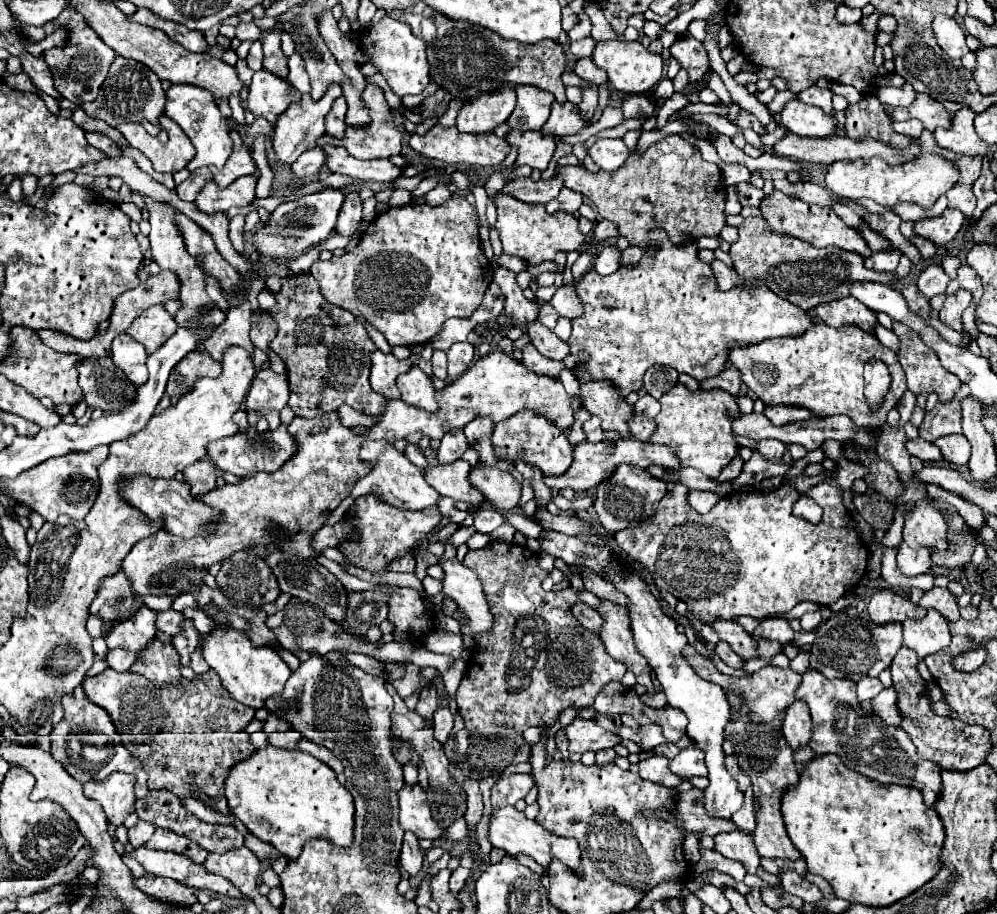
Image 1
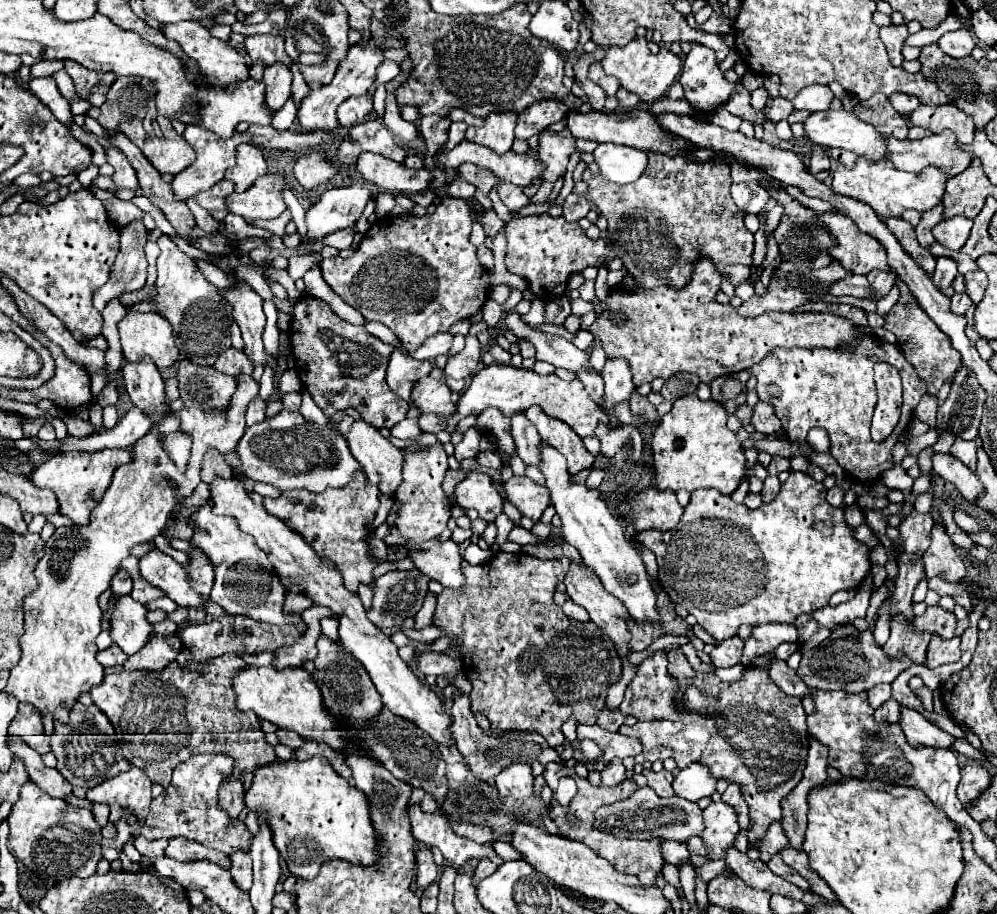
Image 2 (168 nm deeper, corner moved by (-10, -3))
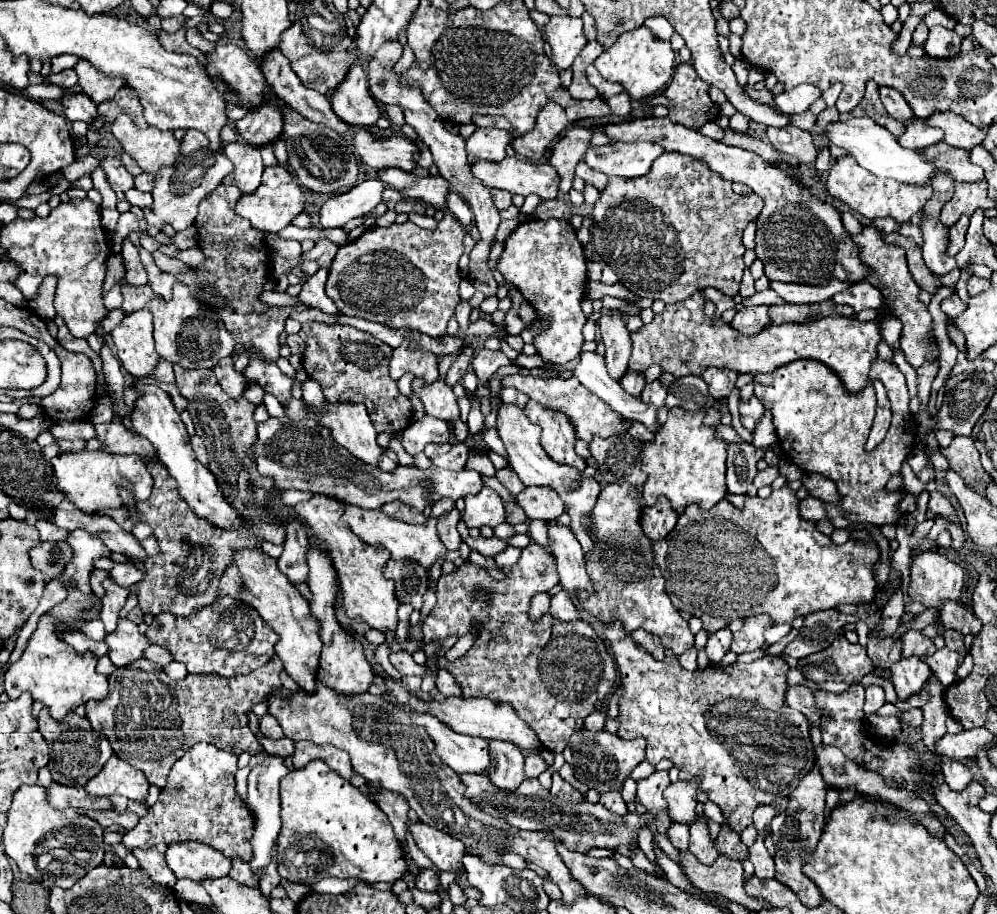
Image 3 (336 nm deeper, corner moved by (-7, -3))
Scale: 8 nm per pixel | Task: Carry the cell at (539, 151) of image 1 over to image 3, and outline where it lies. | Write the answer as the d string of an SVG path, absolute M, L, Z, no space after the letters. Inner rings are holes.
M583 126L569 128L553 146L549 164L555 166L559 174L559 190L567 194L571 190L571 182L575 176L575 166L583 158L591 140L591 132Z

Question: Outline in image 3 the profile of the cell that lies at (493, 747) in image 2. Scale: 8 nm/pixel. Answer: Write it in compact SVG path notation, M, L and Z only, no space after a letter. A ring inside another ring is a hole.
M405 650L391 652L389 658L391 658L391 664L401 672L401 676L409 676L409 674L413 674L413 676L425 676L425 674L429 674L427 664L417 664L413 660L413 656L409 652L405 652Z

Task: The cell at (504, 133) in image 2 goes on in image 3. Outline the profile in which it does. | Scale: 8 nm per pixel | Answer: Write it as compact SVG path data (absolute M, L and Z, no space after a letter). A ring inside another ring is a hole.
M477 128L471 138L467 140L467 158L469 164L475 160L491 160L491 162L501 162L505 158L505 148L511 144L511 134L507 130L497 130L497 128Z

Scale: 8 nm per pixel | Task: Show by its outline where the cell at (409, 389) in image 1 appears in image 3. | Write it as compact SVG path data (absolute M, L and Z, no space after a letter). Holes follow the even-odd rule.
M441 378L431 384L413 380L413 392L421 398L421 402L425 404L425 412L429 416L441 418L445 422L455 422L459 418L457 398L455 398L451 386L447 386Z

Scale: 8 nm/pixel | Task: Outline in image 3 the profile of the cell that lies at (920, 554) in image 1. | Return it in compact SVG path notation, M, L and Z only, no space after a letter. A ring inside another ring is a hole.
M943 600L941 606L941 622L945 628L955 628L963 634L977 634L981 630L981 622L965 604Z

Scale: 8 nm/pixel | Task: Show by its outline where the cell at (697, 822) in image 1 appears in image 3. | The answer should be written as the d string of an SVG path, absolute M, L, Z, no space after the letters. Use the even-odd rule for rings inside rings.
M459 774L461 784L465 786L465 798L471 798L475 806L479 806L485 814L491 814L495 818L507 818L507 822L517 830L551 830L557 840L561 840L569 850L587 852L589 848L609 848L615 850L619 846L637 846L639 842L639 828L647 828L649 820L655 820L655 814L645 812L627 812L627 814L615 814L607 810L603 804L571 804L571 802L559 802L557 798L551 798L549 790L545 790L537 778L527 778L515 792L499 790L491 784L489 778L481 774Z

